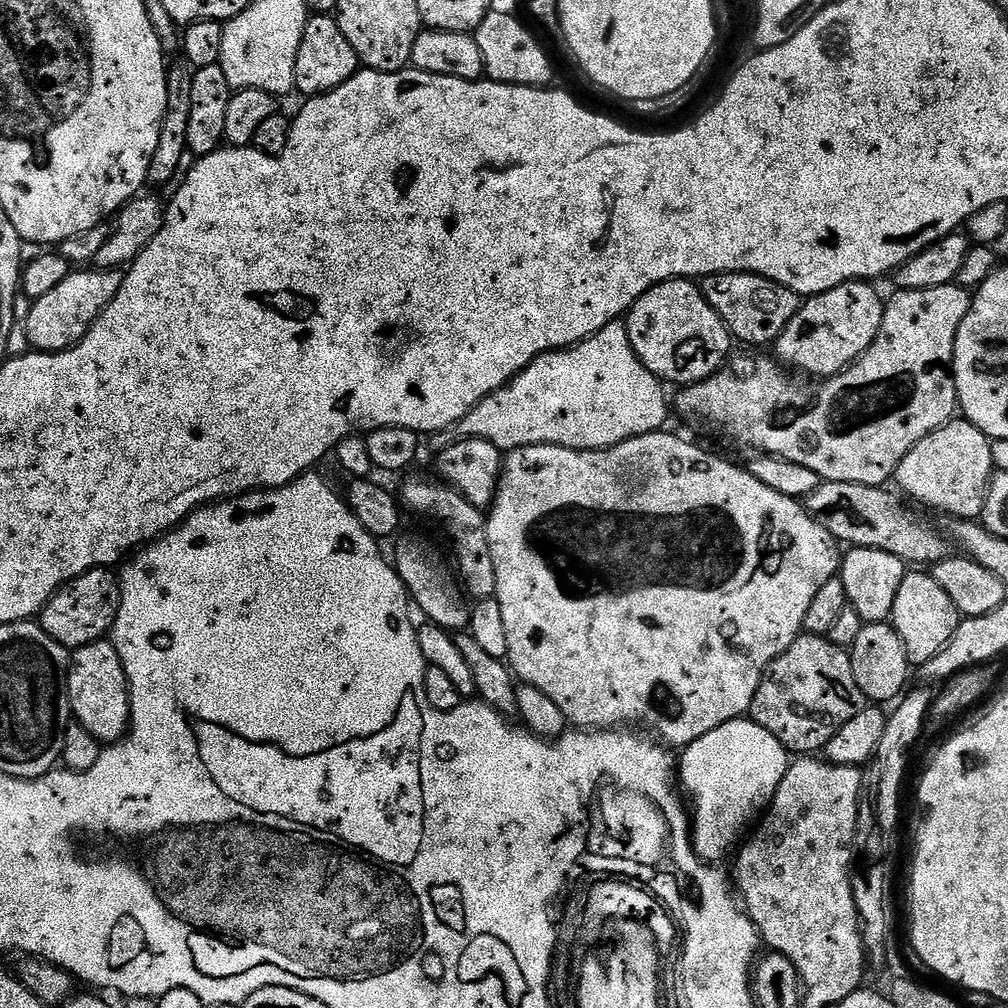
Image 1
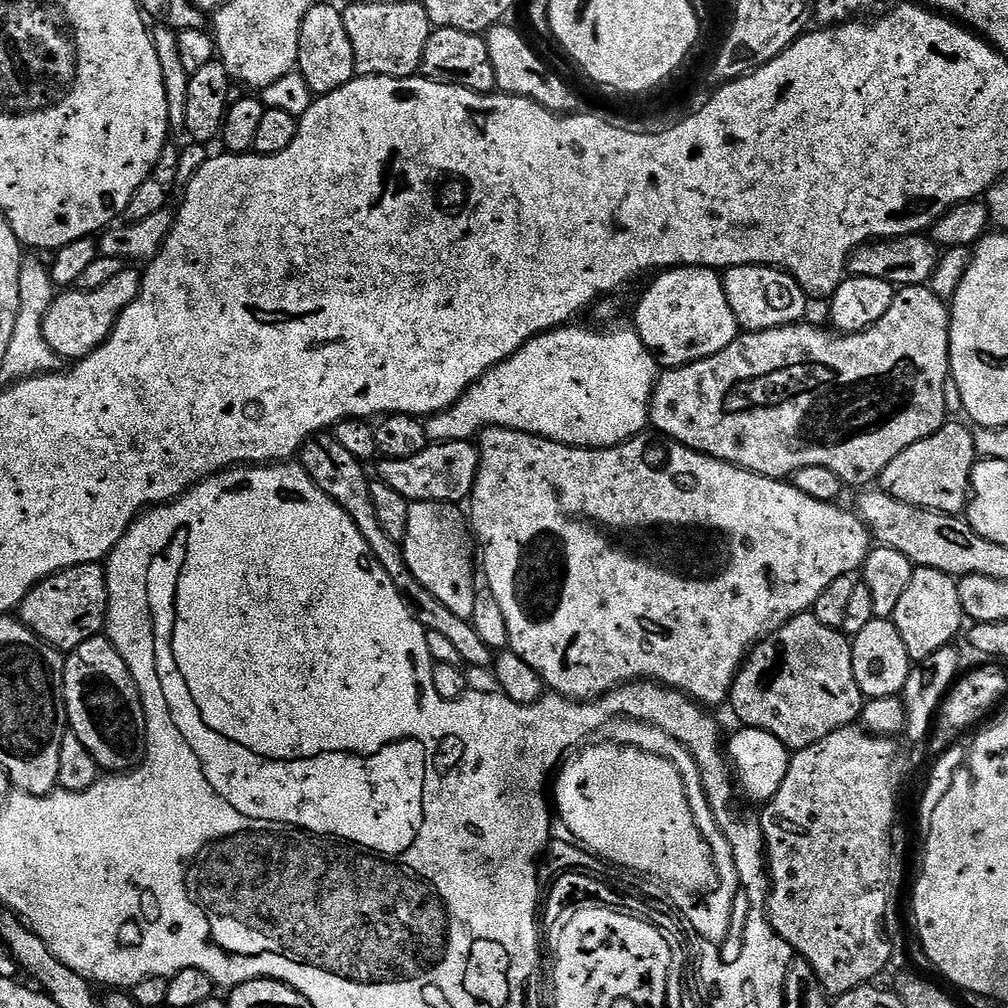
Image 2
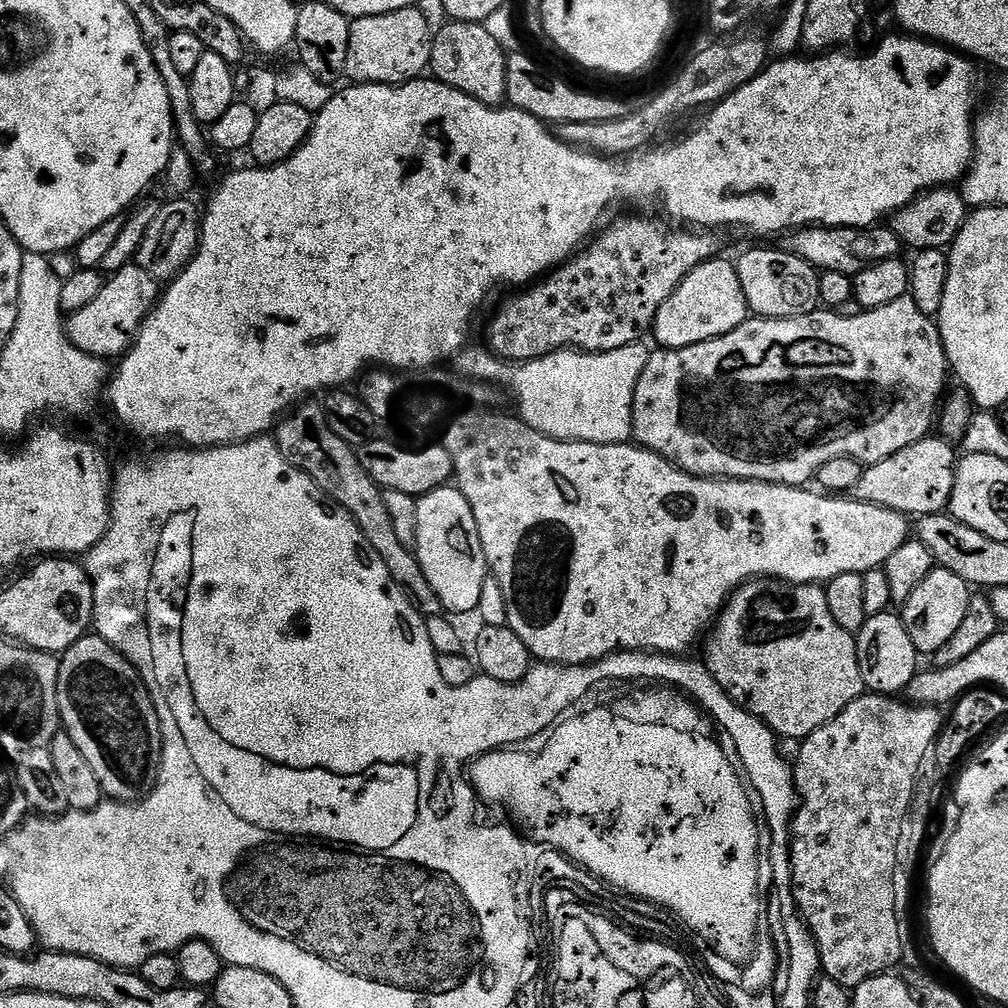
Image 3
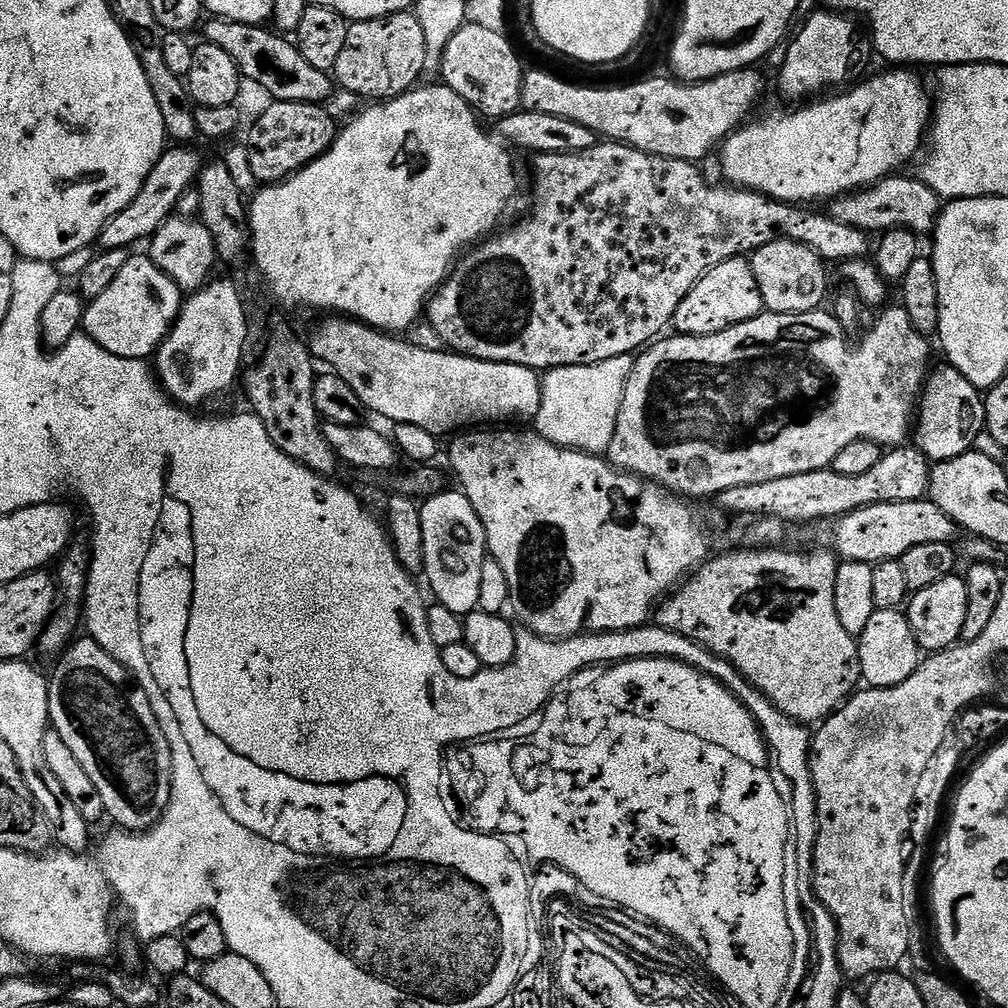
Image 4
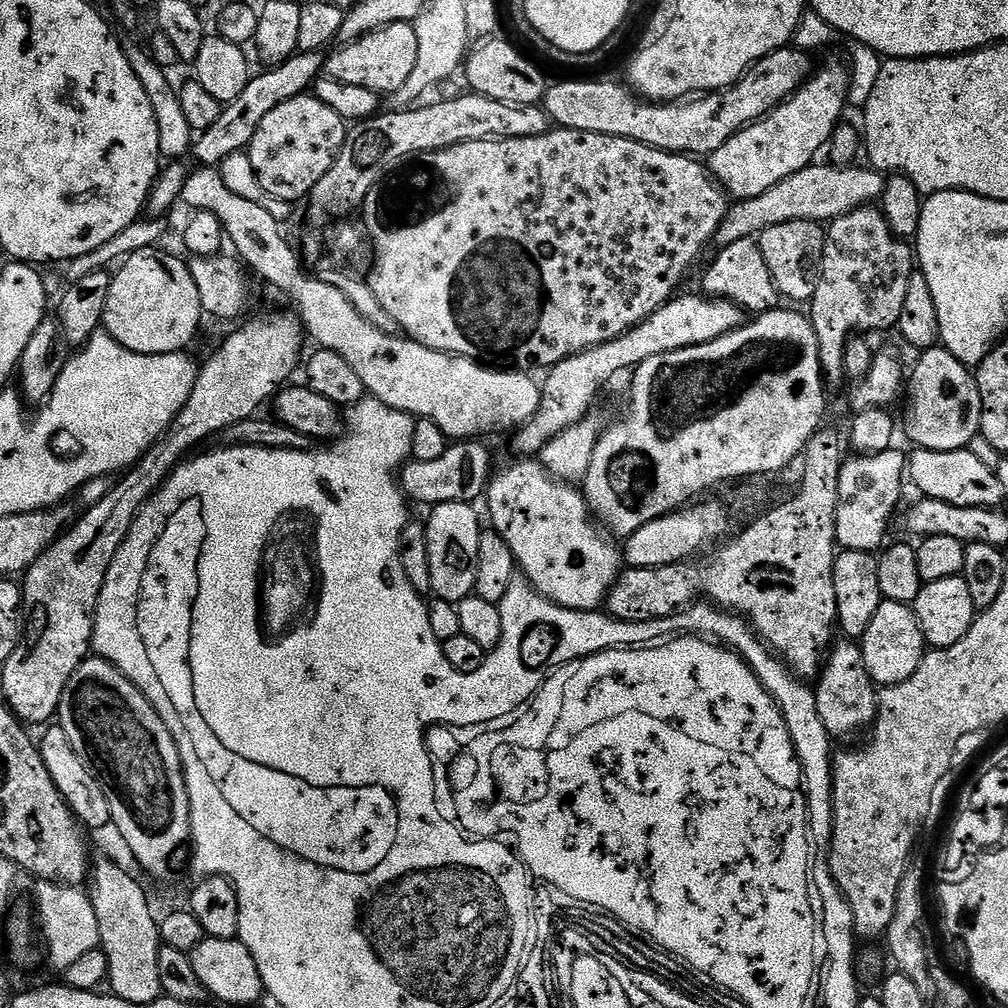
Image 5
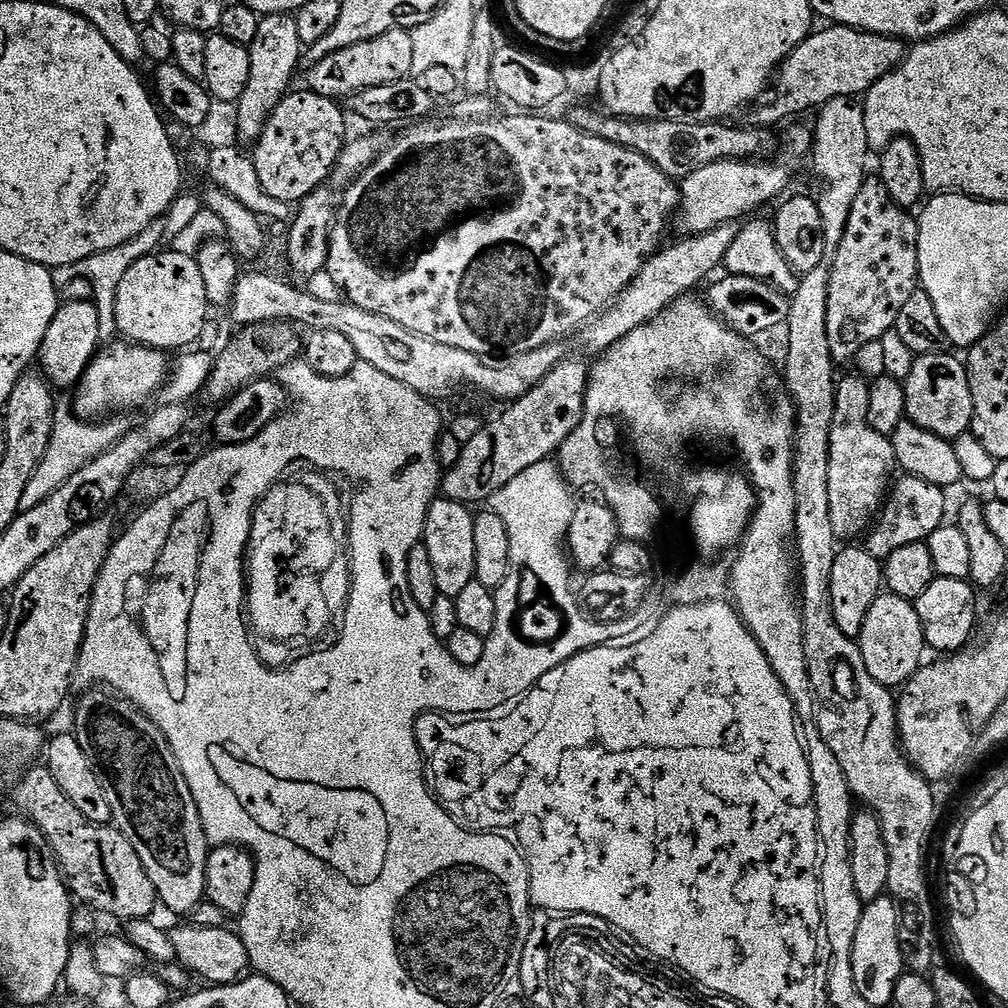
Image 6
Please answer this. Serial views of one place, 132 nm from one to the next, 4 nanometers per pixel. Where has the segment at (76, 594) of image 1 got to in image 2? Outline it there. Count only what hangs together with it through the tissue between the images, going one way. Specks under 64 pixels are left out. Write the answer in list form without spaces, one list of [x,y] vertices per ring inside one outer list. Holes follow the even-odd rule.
[[[79,564],[73,568],[67,568],[61,572],[55,572],[48,576],[26,598],[18,609],[18,618],[30,629],[40,640],[52,645],[61,653],[73,652],[82,642],[101,635],[108,623],[108,583],[104,577],[104,564]]]

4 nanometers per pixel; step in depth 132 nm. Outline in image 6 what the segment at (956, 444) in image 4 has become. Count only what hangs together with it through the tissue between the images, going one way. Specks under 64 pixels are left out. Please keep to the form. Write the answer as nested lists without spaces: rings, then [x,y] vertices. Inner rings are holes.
[[[949,353],[919,356],[904,380],[906,394],[905,415],[907,419],[938,434],[944,439],[955,440],[965,435],[972,425],[973,395],[970,394],[969,378],[965,363]]]

